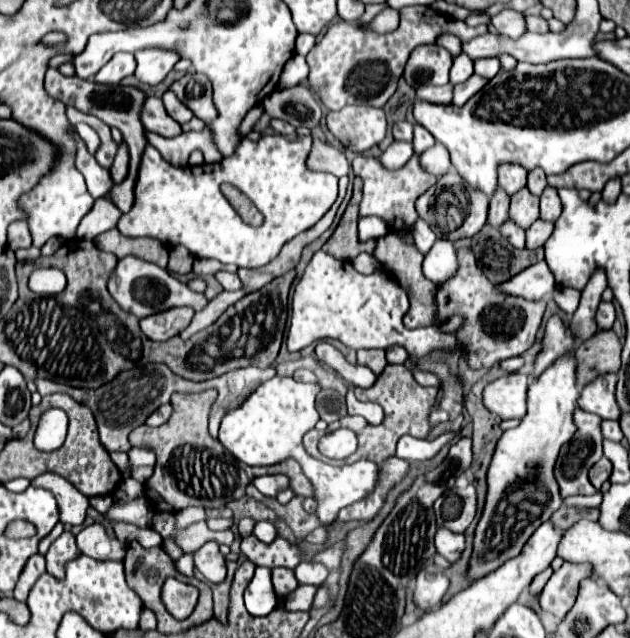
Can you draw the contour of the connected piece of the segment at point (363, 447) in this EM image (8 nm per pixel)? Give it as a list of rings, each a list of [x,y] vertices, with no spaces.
[[[387,365],[385,371],[377,377],[377,383],[369,389],[355,389],[357,399],[363,401],[377,401],[383,409],[385,409],[385,421],[377,427],[369,425],[365,419],[359,417],[345,417],[339,419],[337,423],[329,425],[331,429],[337,427],[347,427],[351,431],[357,433],[359,439],[359,449],[357,455],[361,459],[369,459],[377,465],[385,463],[389,457],[395,455],[395,445],[399,441],[399,437],[403,435],[411,435],[411,437],[427,437],[429,435],[429,409],[435,403],[437,397],[437,389],[435,387],[421,387],[417,385],[417,381],[413,379],[411,371],[405,365]]]

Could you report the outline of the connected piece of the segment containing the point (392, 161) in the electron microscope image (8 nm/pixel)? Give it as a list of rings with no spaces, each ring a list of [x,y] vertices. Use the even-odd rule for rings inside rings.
[[[393,141],[391,147],[381,155],[381,163],[387,169],[399,169],[403,167],[413,155],[413,145],[405,141]]]

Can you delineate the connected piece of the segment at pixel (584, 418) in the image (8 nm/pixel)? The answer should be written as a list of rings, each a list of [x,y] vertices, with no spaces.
[[[575,409],[575,425],[577,425],[575,437],[561,447],[559,459],[555,463],[555,479],[559,483],[559,489],[561,489],[563,497],[571,497],[571,495],[595,495],[597,493],[597,489],[589,483],[587,473],[603,457],[601,419],[595,417],[593,413],[583,413],[581,409]]]

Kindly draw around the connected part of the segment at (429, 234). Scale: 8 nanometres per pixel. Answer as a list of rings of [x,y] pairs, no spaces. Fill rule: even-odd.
[[[419,219],[419,221],[415,223],[415,229],[411,229],[411,233],[413,233],[415,247],[417,247],[423,255],[433,247],[433,243],[435,243],[435,239],[437,239],[437,235],[433,233],[433,229],[431,229],[423,219]]]

